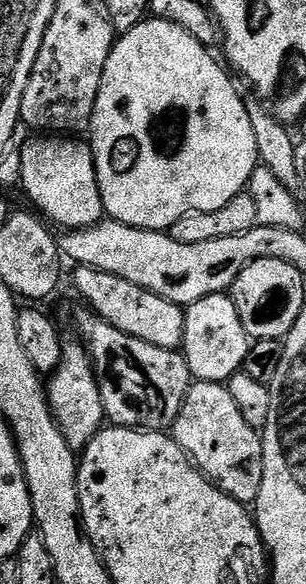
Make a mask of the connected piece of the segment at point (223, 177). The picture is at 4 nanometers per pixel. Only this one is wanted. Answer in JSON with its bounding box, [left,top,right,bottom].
[91,18,259,232]

